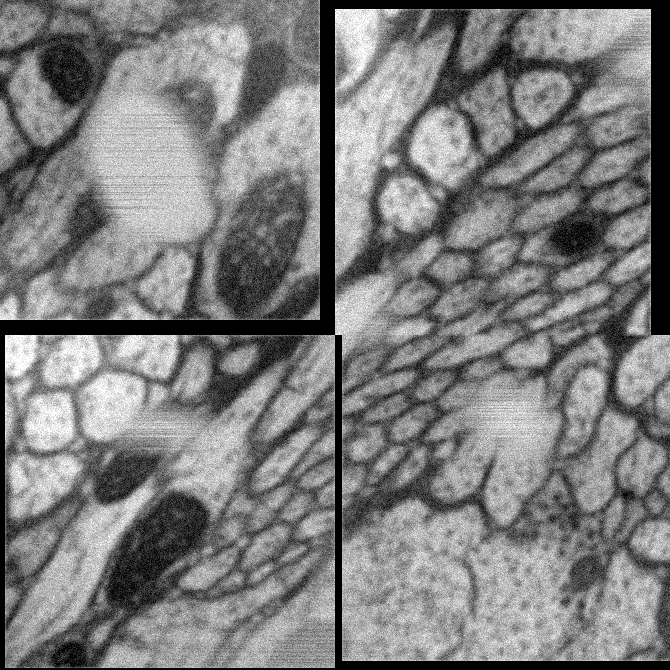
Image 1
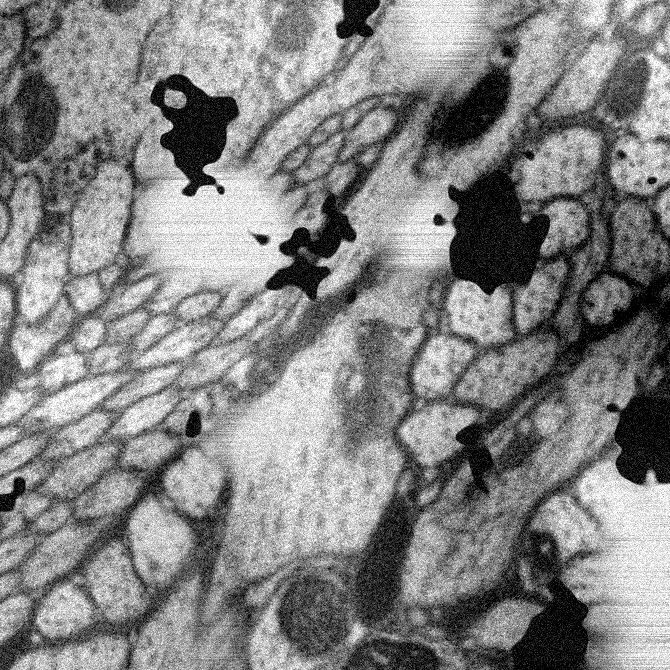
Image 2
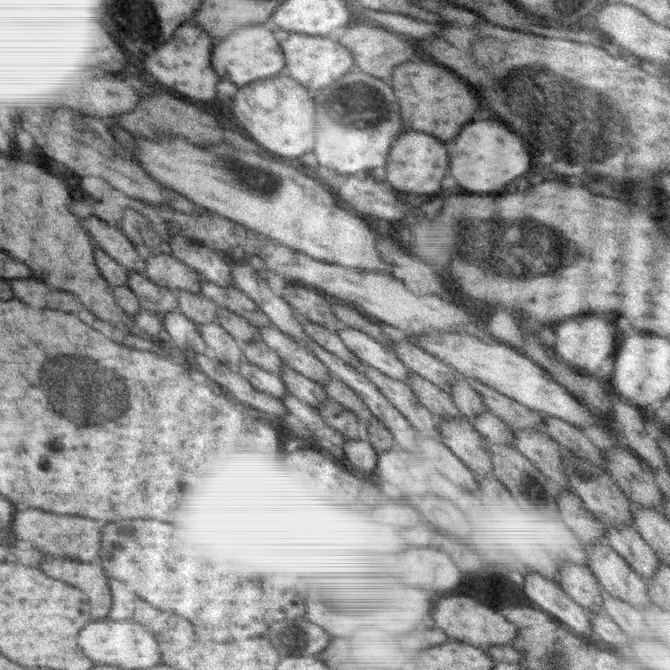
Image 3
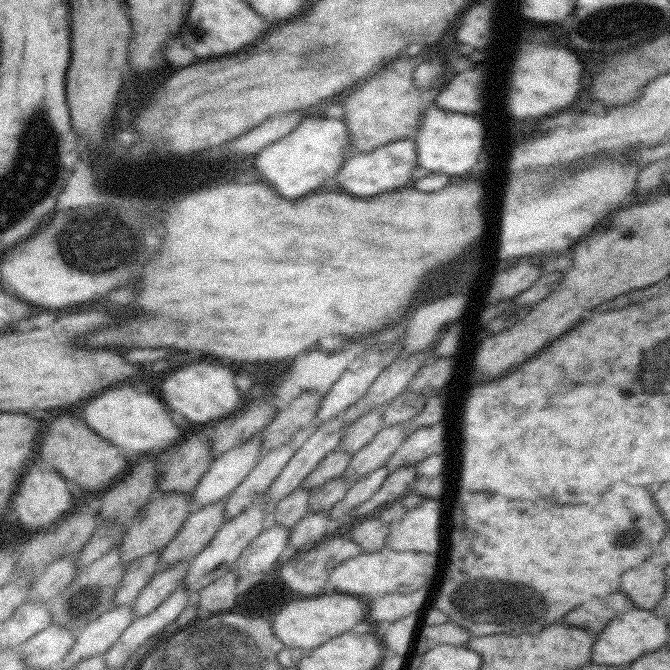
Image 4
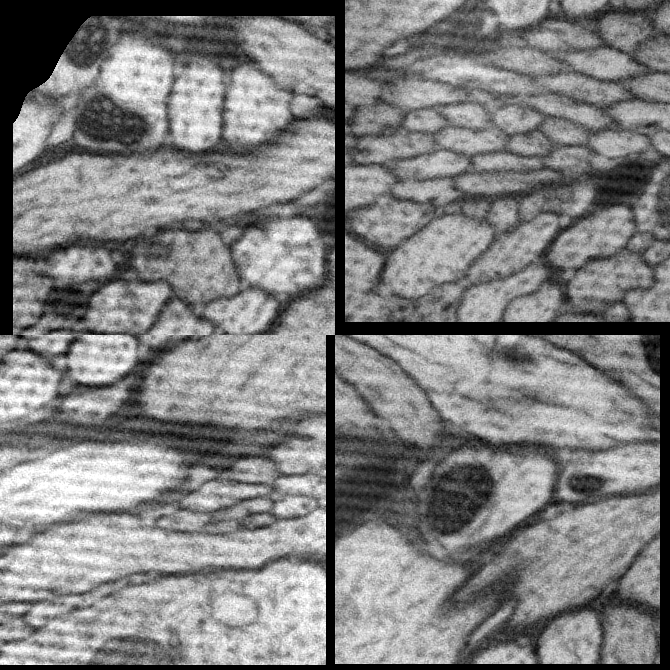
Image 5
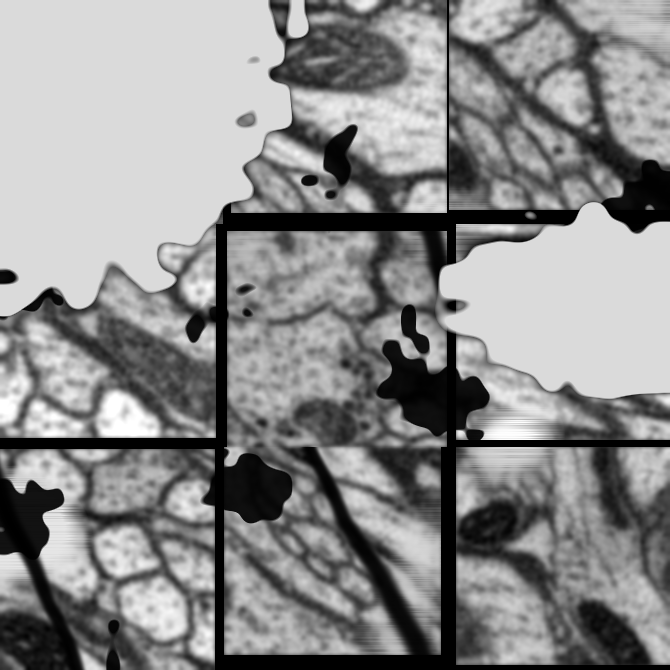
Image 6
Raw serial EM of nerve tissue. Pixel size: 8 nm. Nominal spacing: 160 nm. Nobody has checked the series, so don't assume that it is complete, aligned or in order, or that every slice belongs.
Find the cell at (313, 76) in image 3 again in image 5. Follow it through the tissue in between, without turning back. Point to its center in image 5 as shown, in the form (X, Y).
(133, 308)

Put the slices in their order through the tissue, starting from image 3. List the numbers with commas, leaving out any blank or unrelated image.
3, 1, 6, 2, 4, 5

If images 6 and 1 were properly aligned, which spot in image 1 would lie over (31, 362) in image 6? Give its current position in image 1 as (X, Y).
(96, 307)

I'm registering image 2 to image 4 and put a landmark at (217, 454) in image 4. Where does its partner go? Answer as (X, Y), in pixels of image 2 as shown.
(129, 443)

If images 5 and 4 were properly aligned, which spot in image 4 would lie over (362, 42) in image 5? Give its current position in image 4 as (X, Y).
(372, 323)

